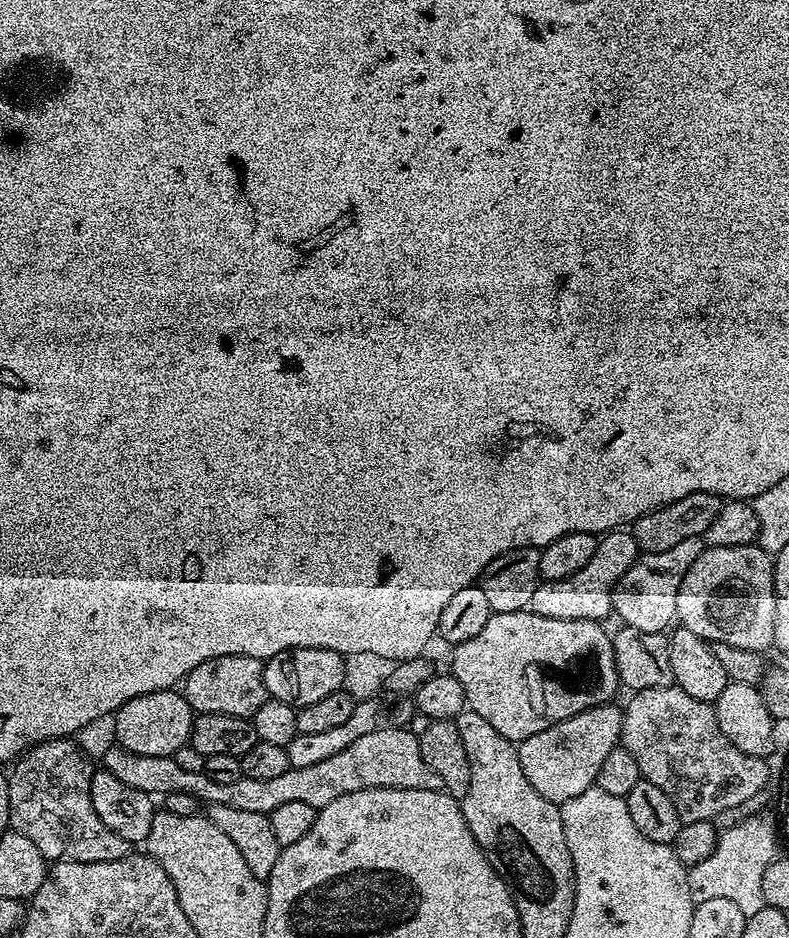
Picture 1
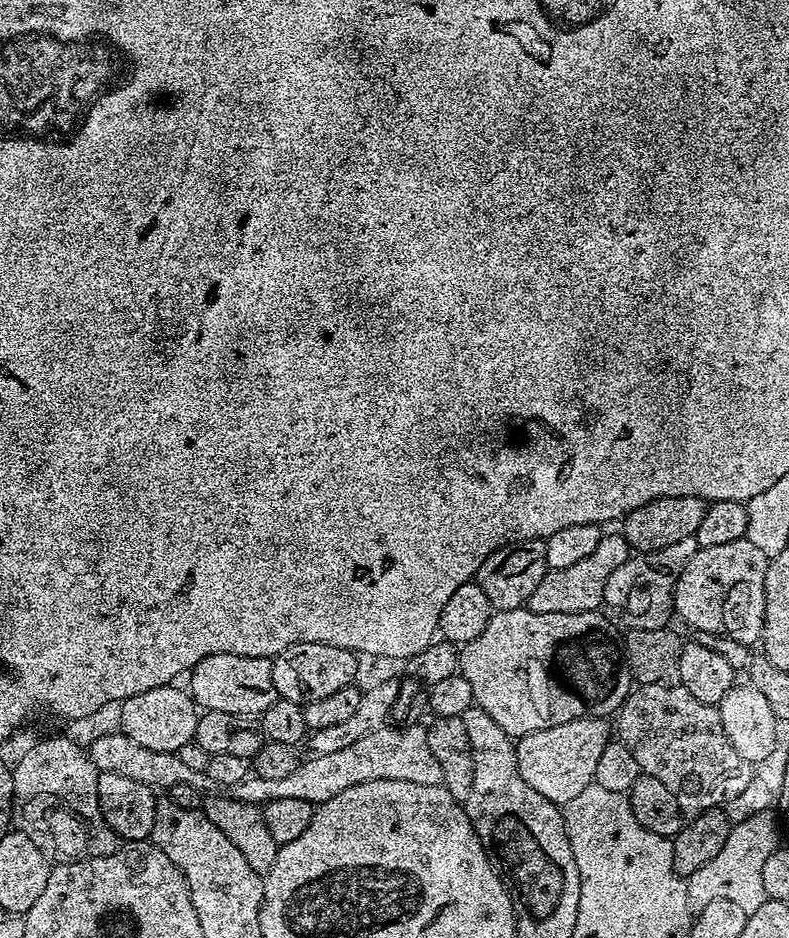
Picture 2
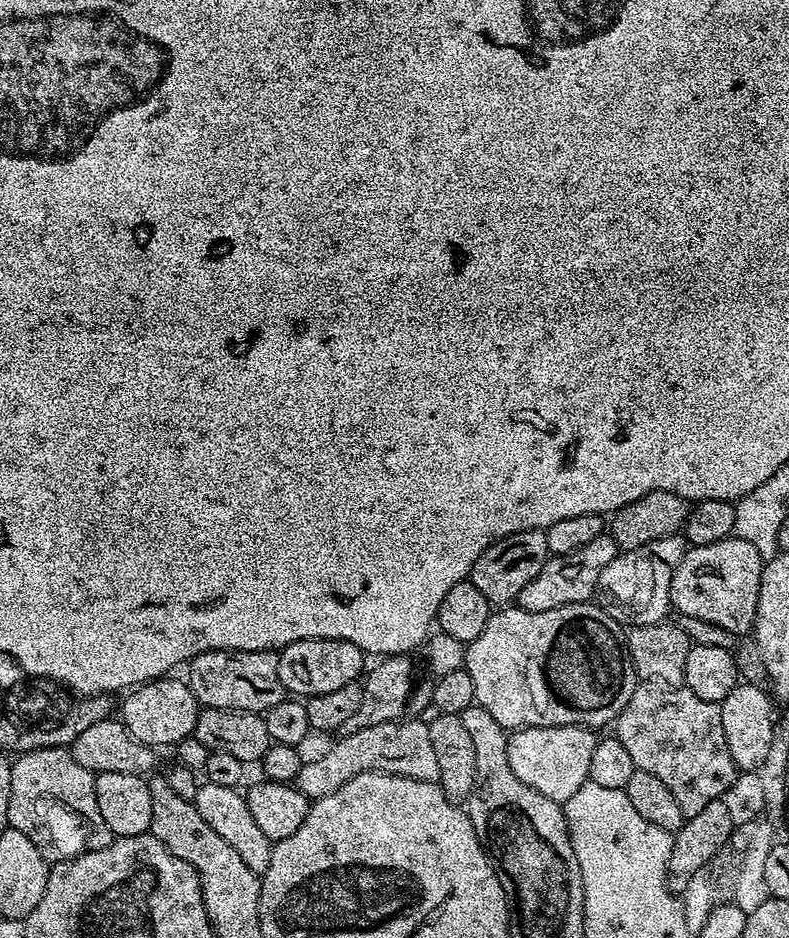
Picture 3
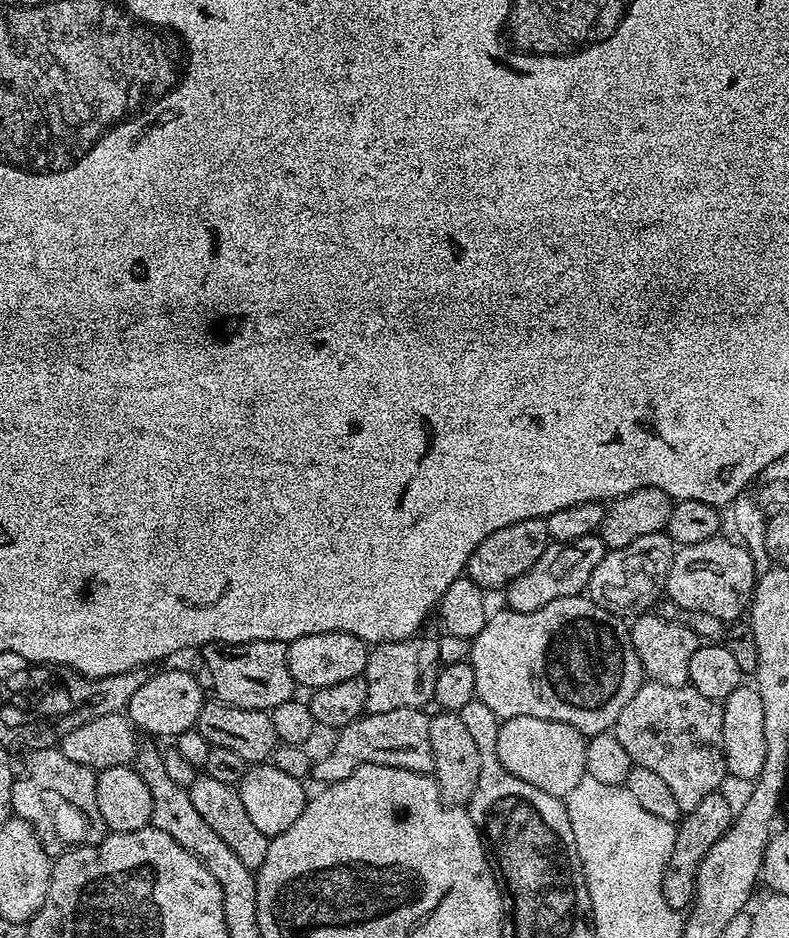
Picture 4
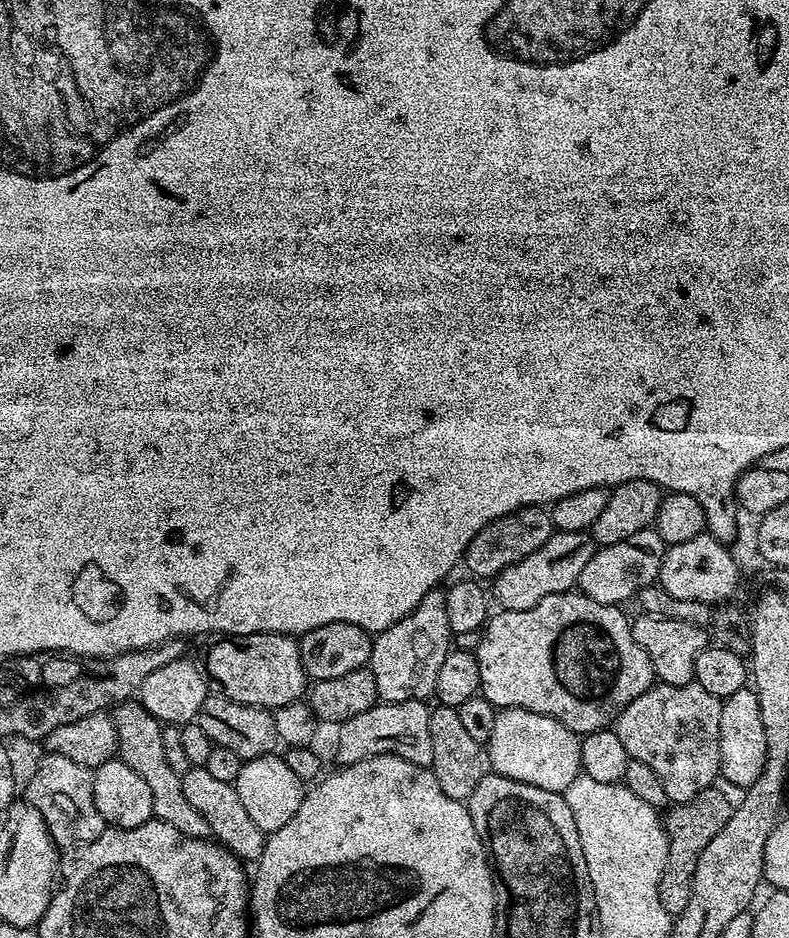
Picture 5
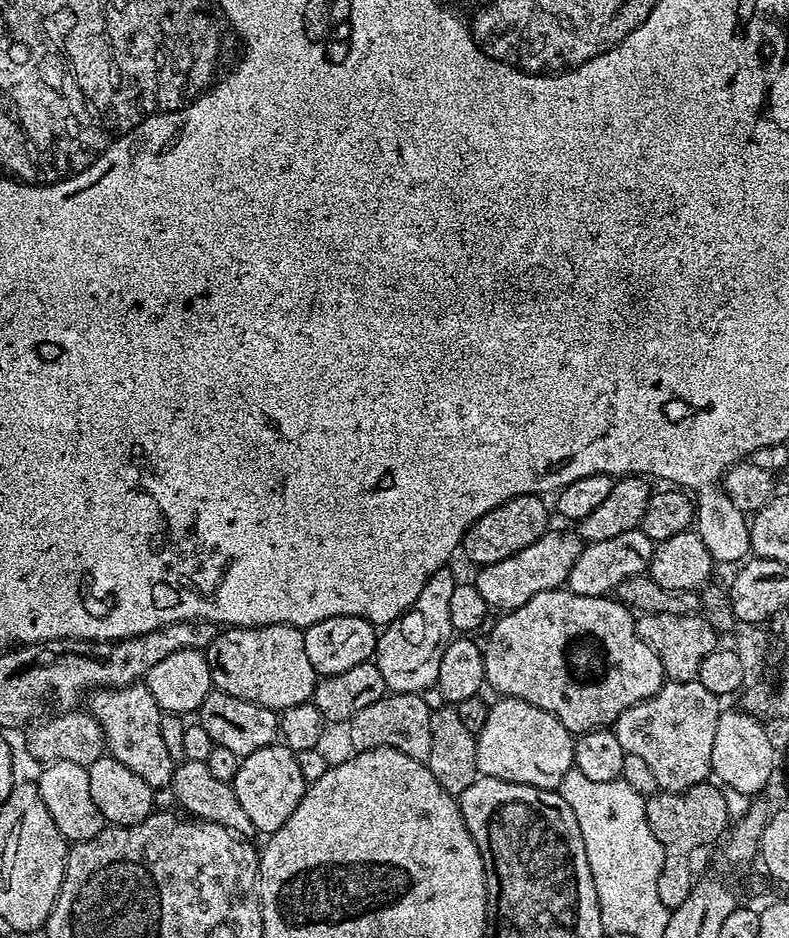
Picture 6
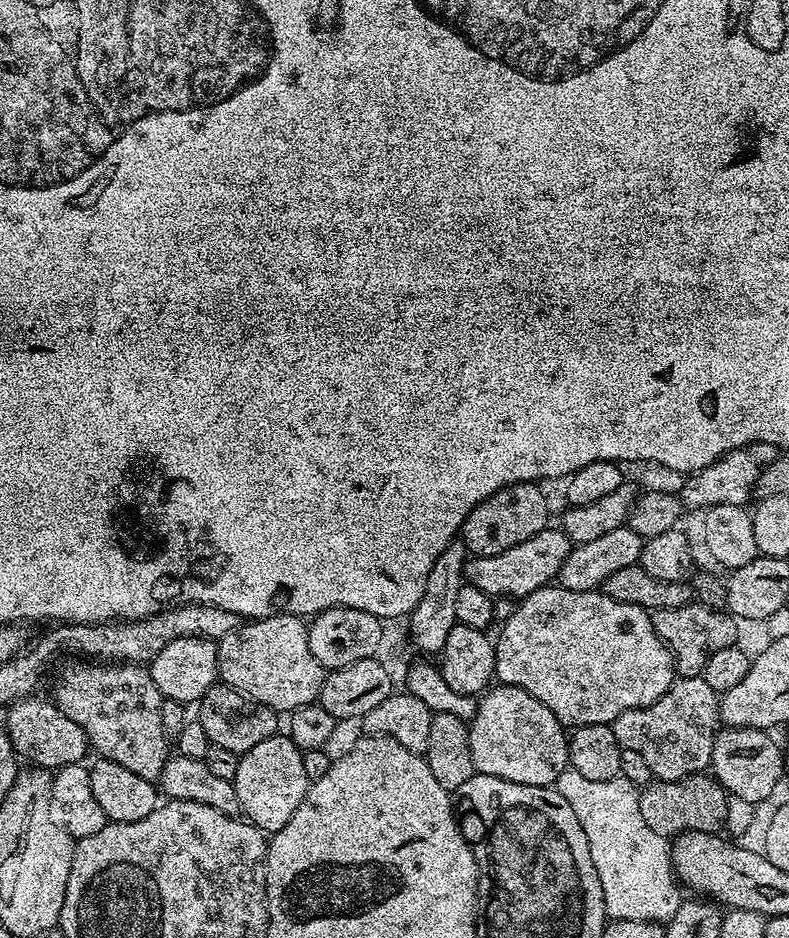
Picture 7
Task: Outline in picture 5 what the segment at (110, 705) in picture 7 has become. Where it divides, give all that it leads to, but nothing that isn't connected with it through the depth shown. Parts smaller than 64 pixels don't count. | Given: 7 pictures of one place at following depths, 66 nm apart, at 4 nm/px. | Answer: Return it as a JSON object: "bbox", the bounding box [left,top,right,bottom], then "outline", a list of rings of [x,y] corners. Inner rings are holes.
{"bbox":[110,702,209,836],"outline":[[[125,702],[115,705],[110,715],[116,727],[116,747],[119,759],[134,770],[150,786],[150,798],[154,798],[152,807],[153,817],[162,822],[170,822],[174,830],[182,830],[187,836],[209,835],[208,823],[190,802],[186,802],[186,793],[182,791],[181,773],[174,771],[169,760],[166,759],[166,750],[162,750],[162,734],[164,728],[160,721],[153,718],[139,702]]]}

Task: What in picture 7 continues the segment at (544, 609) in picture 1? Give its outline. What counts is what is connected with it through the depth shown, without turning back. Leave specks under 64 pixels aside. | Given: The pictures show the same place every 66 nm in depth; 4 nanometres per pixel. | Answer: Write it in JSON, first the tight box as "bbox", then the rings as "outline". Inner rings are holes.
{"bbox":[464,526,574,598],"outline":[[[549,526],[534,534],[534,538],[518,542],[518,546],[510,546],[510,550],[502,550],[502,554],[472,556],[465,563],[464,579],[493,598],[523,598],[534,590],[549,587],[559,577],[562,562],[566,562],[572,547],[574,545],[564,531]]]}

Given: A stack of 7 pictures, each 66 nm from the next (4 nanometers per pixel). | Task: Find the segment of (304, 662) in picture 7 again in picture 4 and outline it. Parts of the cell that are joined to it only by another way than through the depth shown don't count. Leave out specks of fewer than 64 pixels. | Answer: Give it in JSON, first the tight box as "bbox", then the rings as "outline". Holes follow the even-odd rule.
{"bbox":[203,640,298,710],"outline":[[[282,640],[246,642],[245,644],[210,644],[203,649],[204,664],[212,679],[215,699],[235,708],[270,710],[293,699],[298,685],[288,665],[288,644]]]}

